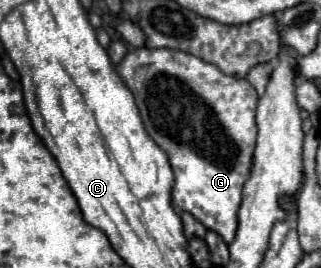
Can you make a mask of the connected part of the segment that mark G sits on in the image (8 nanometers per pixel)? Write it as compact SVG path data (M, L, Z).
M169 48L131 50L123 58L123 62L115 66L115 70L125 82L125 86L133 92L145 130L169 158L169 164L175 174L175 184L171 190L175 210L193 214L195 220L199 220L207 230L215 230L229 244L237 230L241 190L245 180L249 178L251 156L257 140L255 106L259 96L255 88L247 80L237 80L233 76L223 74L217 66L203 62L201 58Z

